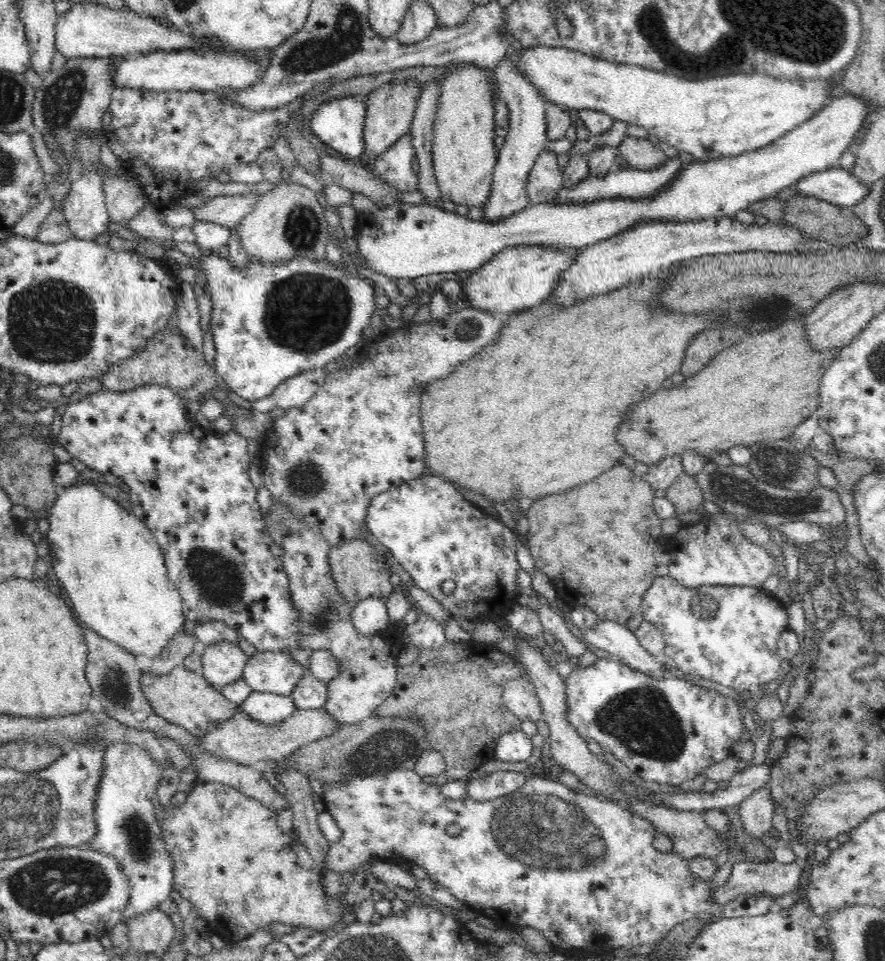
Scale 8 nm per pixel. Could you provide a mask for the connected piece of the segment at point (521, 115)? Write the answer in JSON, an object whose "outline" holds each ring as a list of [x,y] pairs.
{"outline":[[[506,54],[492,69],[492,77],[496,86],[496,97],[502,99],[508,107],[509,132],[504,147],[499,151],[497,164],[493,172],[493,186],[489,200],[484,204],[484,219],[499,221],[523,211],[531,202],[528,199],[527,183],[532,167],[545,150],[547,139],[547,121],[545,117],[544,97],[540,95],[536,85],[528,81],[526,74],[520,72],[518,65]]]}

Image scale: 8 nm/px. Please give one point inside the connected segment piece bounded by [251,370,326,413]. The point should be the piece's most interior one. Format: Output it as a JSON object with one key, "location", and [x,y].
{"location":[292,393]}

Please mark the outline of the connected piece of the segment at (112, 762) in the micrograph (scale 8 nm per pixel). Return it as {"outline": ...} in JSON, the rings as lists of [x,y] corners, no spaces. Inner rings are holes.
{"outline":[[[120,741],[106,747],[100,784],[96,790],[96,836],[88,847],[112,856],[128,877],[130,900],[122,912],[122,922],[156,909],[173,890],[172,857],[161,839],[161,823],[156,820],[156,809],[152,804],[156,787],[162,780],[162,771],[139,746]]]}

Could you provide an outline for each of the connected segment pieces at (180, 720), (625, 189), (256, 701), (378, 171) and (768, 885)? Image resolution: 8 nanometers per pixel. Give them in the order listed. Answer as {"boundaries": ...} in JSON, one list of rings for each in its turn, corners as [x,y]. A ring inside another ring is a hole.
{"boundaries":[[[[184,665],[174,668],[169,674],[143,673],[140,678],[143,693],[150,706],[160,718],[177,724],[194,737],[204,737],[210,722],[225,721],[236,712],[236,705],[230,702],[219,690],[216,690],[203,675],[192,673]]],[[[678,157],[668,160],[660,168],[652,170],[636,170],[626,166],[625,168],[614,169],[608,172],[604,177],[588,176],[584,181],[581,181],[576,187],[566,189],[562,188],[561,192],[554,200],[556,203],[593,203],[594,200],[644,200],[644,198],[652,198],[656,196],[656,192],[660,192],[660,188],[668,188],[670,182],[678,176],[678,171],[681,169],[682,162]]],[[[252,692],[239,705],[239,709],[250,718],[268,727],[274,727],[286,720],[297,708],[291,696],[280,696],[273,692]]],[[[411,132],[378,156],[374,174],[378,179],[396,188],[399,193],[412,192],[418,188],[419,178],[414,173],[413,136]]],[[[741,860],[733,864],[732,875],[722,888],[716,889],[716,903],[721,905],[740,894],[769,894],[778,897],[790,893],[805,875],[800,863],[783,864],[777,860],[759,864]]]]}

